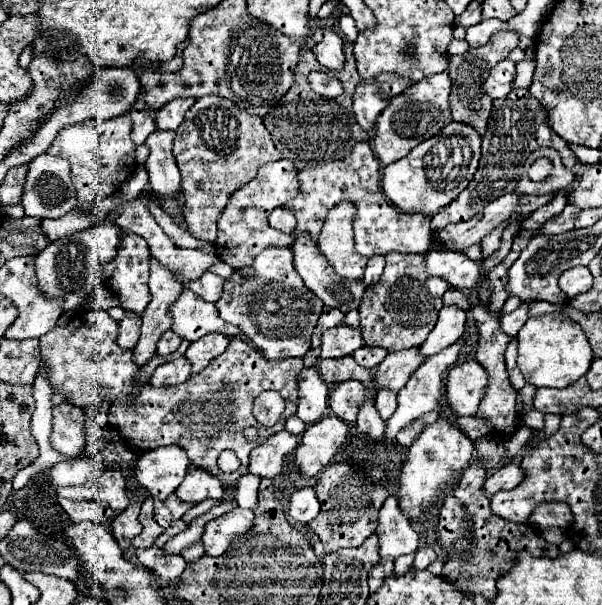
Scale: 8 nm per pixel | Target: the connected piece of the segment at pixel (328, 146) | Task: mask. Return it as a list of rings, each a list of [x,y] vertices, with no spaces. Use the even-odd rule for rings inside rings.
[[[345,44],[347,62],[345,62],[343,72],[339,74],[341,84],[343,84],[343,94],[337,98],[317,96],[311,90],[309,74],[315,72],[317,58],[313,56],[313,52],[309,52],[309,48],[303,48],[299,54],[301,56],[299,56],[293,88],[289,90],[287,96],[281,98],[277,108],[273,108],[273,112],[269,112],[263,118],[263,124],[269,130],[273,144],[281,152],[281,156],[295,162],[297,170],[303,170],[303,168],[309,168],[319,162],[331,162],[331,160],[345,158],[347,154],[351,154],[355,144],[369,142],[369,132],[357,124],[357,120],[353,116],[353,106],[351,106],[353,92],[363,82],[363,78],[359,76],[357,68],[355,68],[353,44]]]

